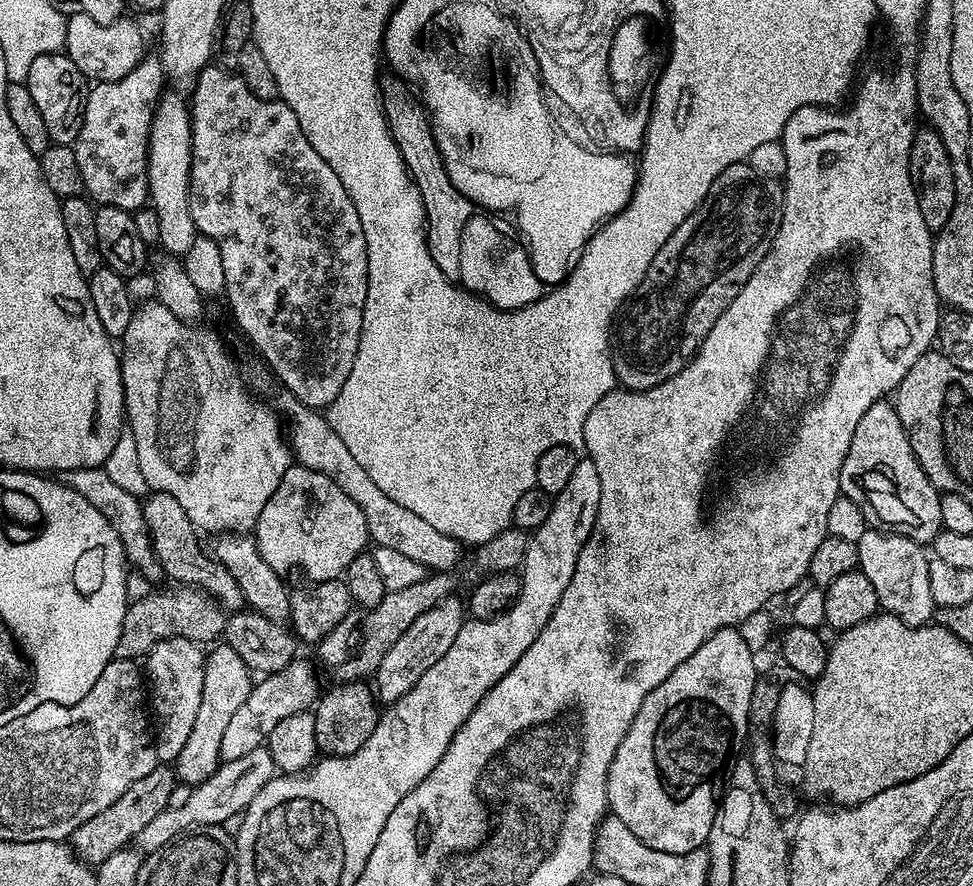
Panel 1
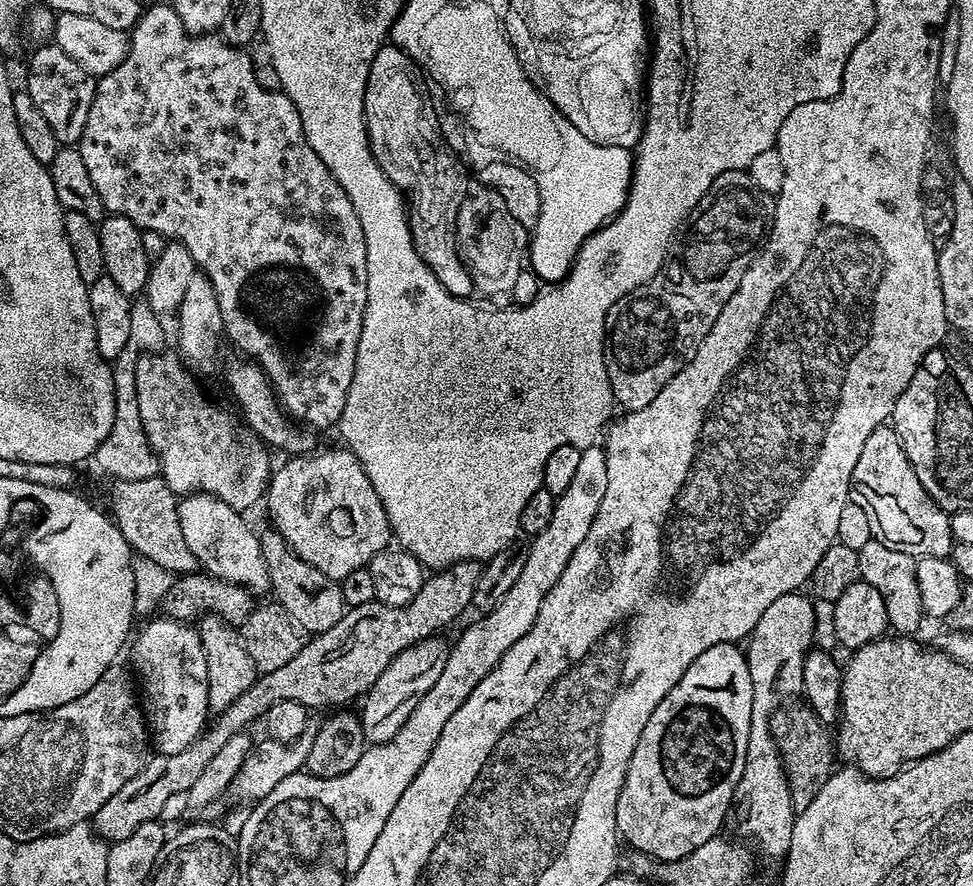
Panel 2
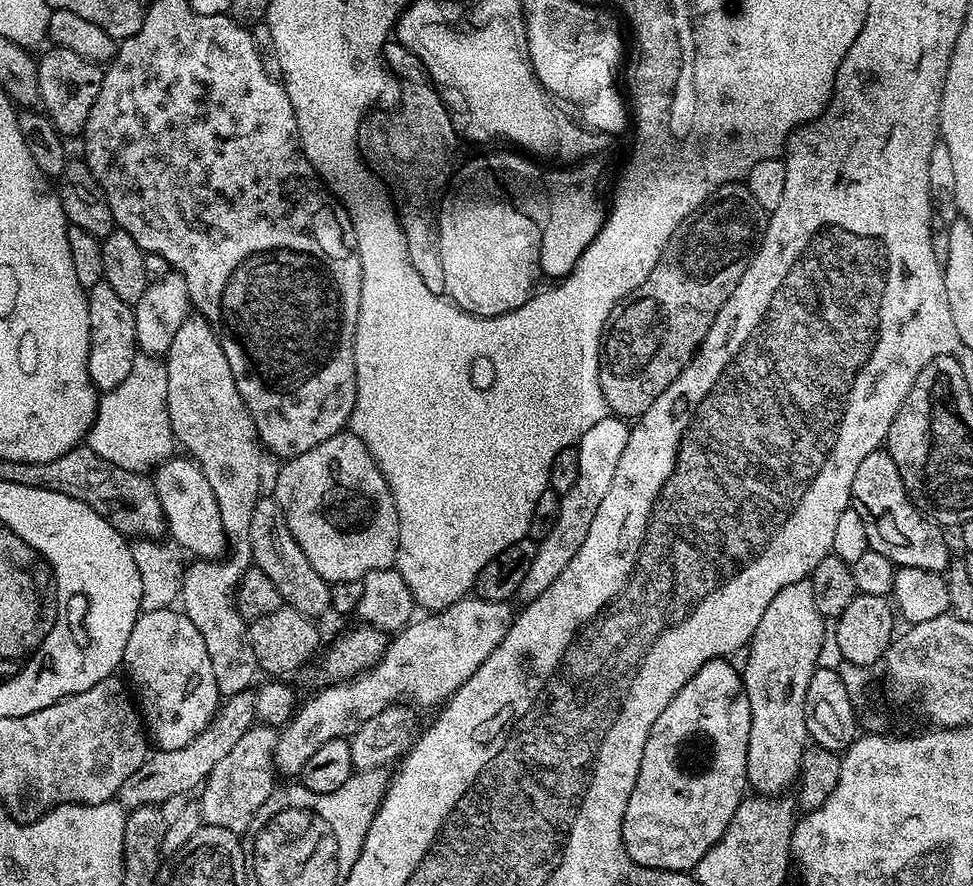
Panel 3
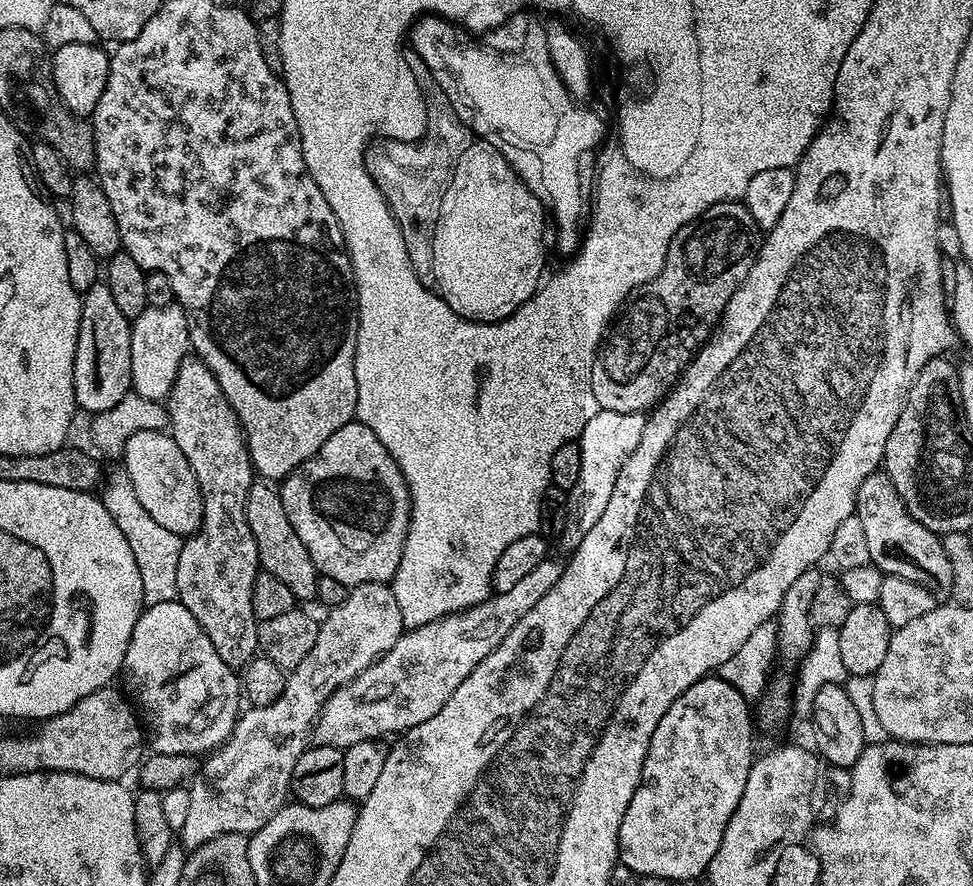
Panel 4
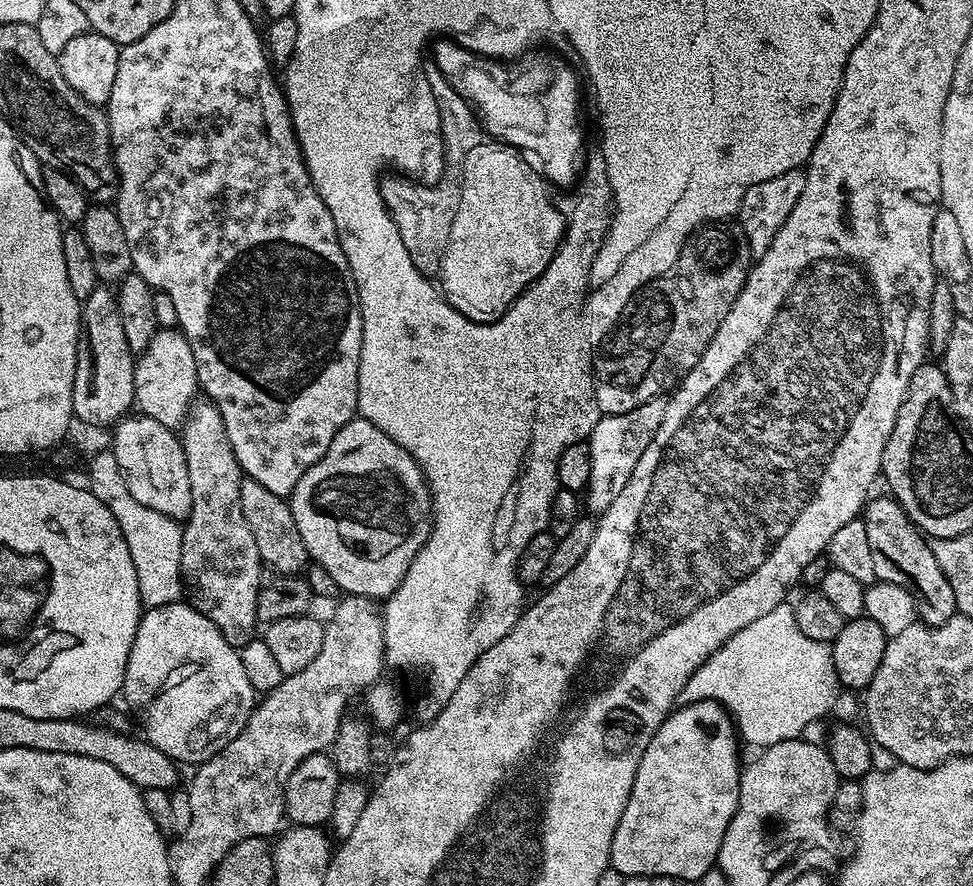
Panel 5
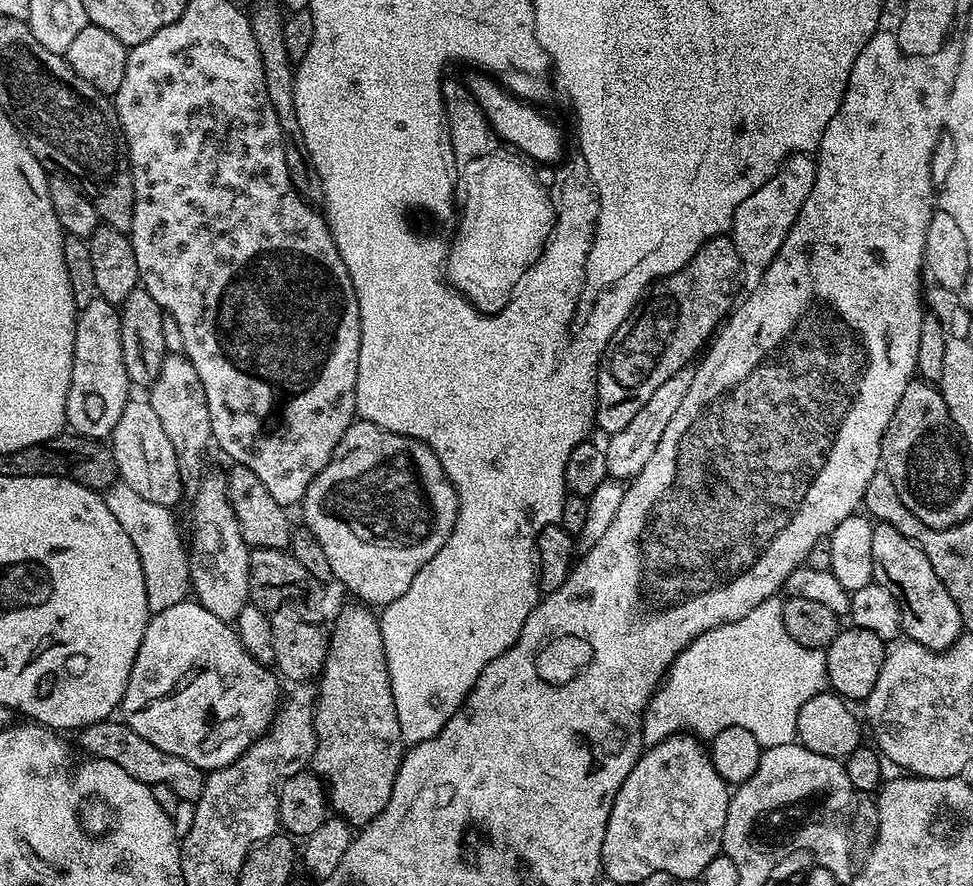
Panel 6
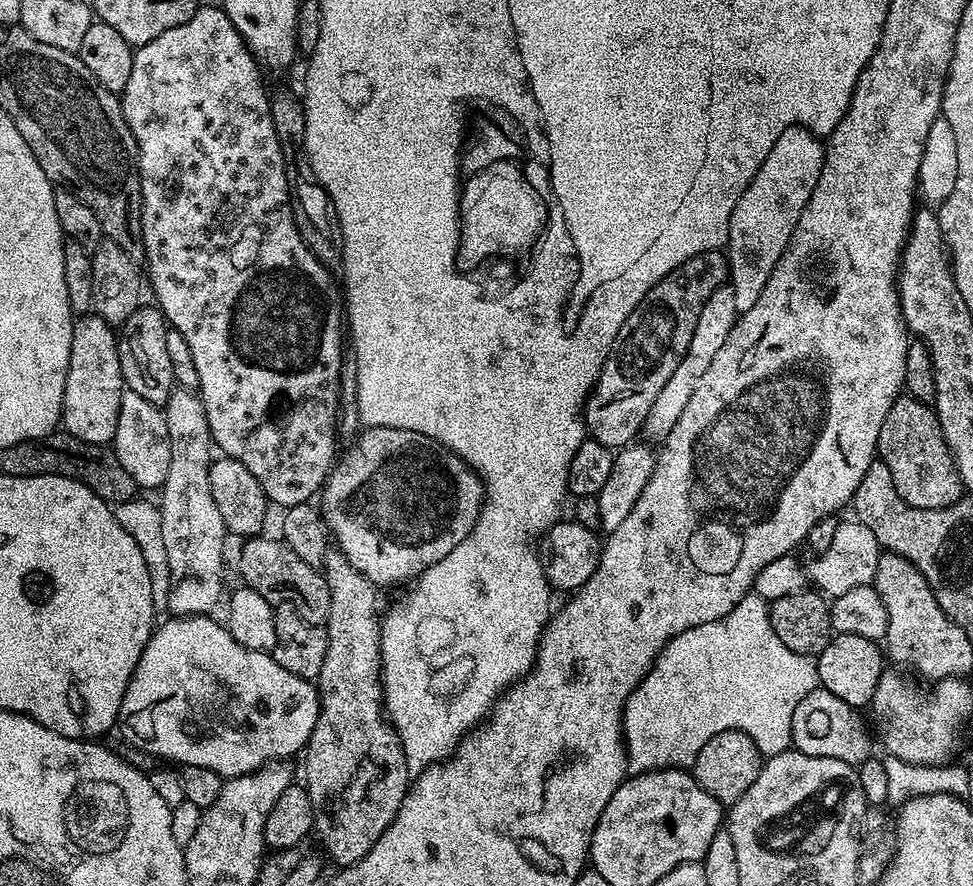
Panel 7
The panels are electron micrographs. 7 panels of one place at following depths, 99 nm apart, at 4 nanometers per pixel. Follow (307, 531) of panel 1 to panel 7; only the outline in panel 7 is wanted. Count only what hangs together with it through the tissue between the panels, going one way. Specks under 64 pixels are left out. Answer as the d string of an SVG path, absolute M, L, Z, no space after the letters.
M365 427L347 445L347 448L348 453L345 456L343 453L333 463L332 471L328 473L328 478L318 496L318 507L324 521L328 523L328 531L335 547L346 556L350 566L354 566L354 570L358 570L358 574L365 576L371 584L383 586L383 584L406 583L405 585L407 585L419 578L430 566L434 566L434 562L446 558L446 554L450 554L450 550L454 550L454 546L458 546L458 542L462 542L468 537L470 530L476 524L476 519L480 516L480 508L484 504L484 486L480 483L480 477L472 471L463 458L456 456L448 448L443 448L438 442L426 438L426 434L418 434L414 430L398 430L397 428Z

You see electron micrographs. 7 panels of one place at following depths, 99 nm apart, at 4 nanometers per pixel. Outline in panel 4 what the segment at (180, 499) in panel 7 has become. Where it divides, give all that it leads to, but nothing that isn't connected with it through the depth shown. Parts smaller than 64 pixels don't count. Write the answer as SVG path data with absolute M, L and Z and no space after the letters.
M175 302L161 308L147 308L140 311L138 318L131 321L132 333L130 334L130 374L132 375L131 391L142 398L167 401L170 390L174 386L174 378L178 378L178 366L189 355L188 342L188 316L184 313L181 304Z

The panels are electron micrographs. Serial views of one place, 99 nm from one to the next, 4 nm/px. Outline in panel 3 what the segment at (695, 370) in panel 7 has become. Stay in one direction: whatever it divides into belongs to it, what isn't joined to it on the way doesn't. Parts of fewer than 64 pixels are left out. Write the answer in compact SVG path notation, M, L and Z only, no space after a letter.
M605 414L602 422L594 422L586 434L582 434L576 448L578 454L578 479L574 486L563 493L560 498L558 522L554 522L554 530L539 541L534 554L534 562L530 562L530 570L526 570L526 578L522 578L522 586L518 593L521 601L527 602L538 598L545 590L554 586L554 578L570 566L570 558L582 550L582 542L586 542L586 534L590 530L590 522L594 522L594 514L598 514L598 505L602 497L610 490L610 478L614 478L614 466L618 466L618 458L622 458L622 450L626 450L626 442L630 428L621 417Z

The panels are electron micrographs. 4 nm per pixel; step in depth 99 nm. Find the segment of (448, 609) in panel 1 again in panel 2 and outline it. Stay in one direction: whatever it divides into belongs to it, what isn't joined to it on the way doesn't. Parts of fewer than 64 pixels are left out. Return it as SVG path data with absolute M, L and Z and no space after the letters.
M433 634L427 640L419 640L412 647L402 650L386 670L374 682L374 686L363 697L364 709L359 709L358 715L362 722L362 734L369 745L385 744L402 730L408 715L424 695L438 682L438 674L442 674L444 659L448 657L449 641L439 640L439 635Z

